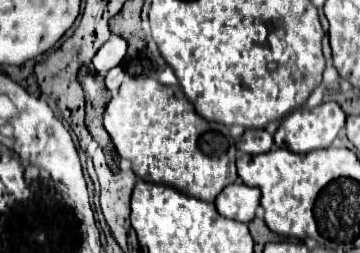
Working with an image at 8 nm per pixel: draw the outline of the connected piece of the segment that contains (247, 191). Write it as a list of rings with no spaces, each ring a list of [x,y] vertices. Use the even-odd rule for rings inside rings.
[[[234,182],[222,190],[216,198],[216,210],[226,216],[234,218],[238,222],[250,222],[256,216],[256,208],[260,206],[260,190],[250,188],[242,182]]]

